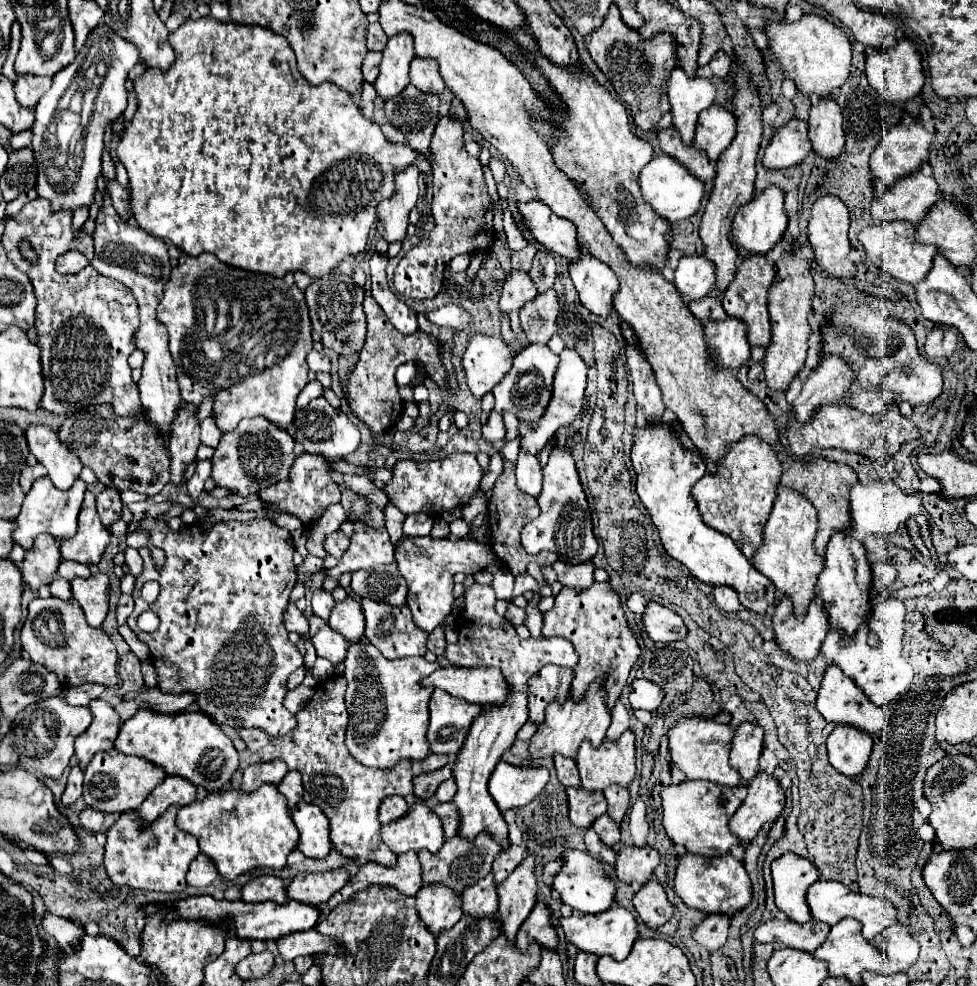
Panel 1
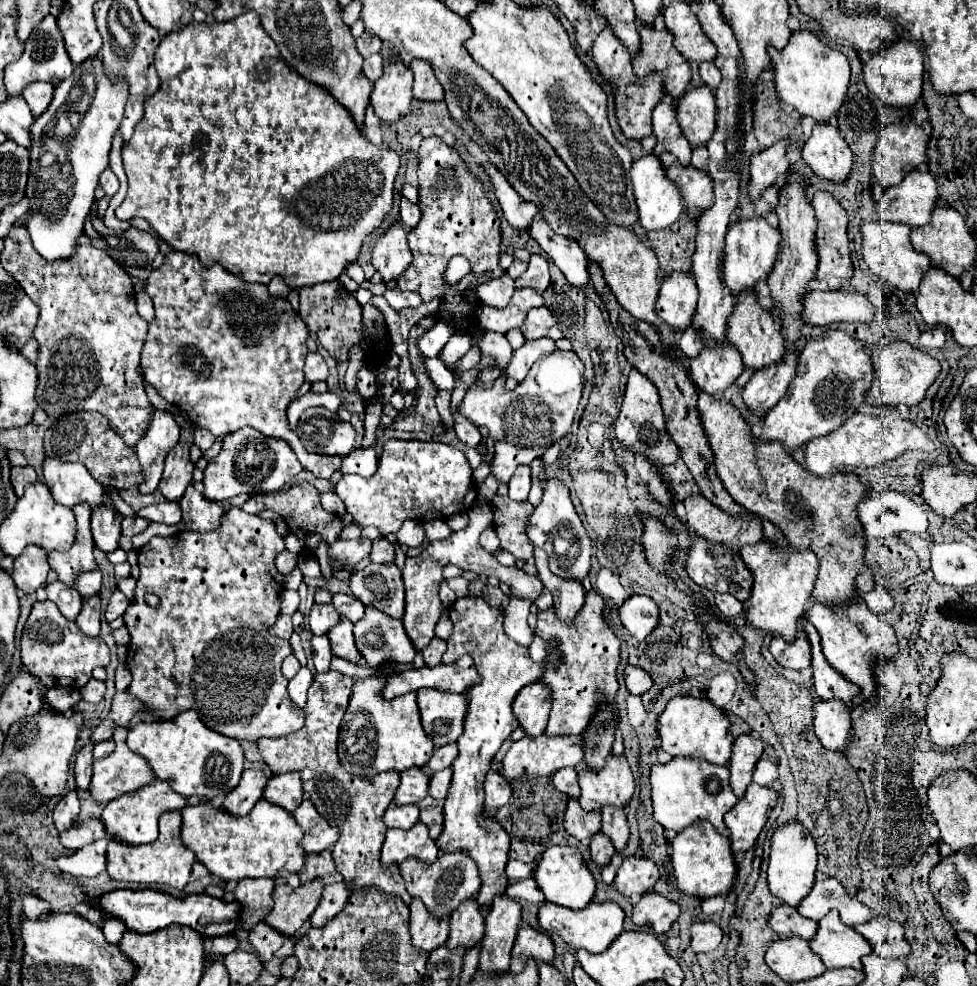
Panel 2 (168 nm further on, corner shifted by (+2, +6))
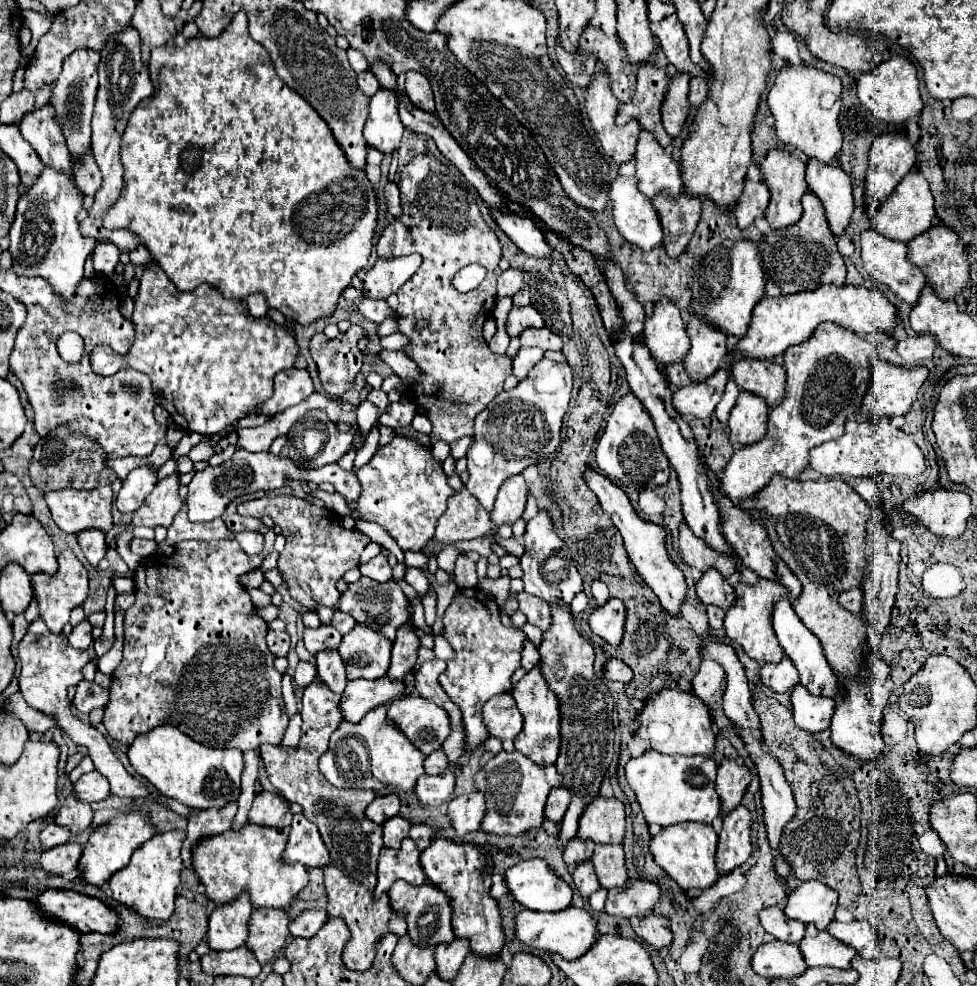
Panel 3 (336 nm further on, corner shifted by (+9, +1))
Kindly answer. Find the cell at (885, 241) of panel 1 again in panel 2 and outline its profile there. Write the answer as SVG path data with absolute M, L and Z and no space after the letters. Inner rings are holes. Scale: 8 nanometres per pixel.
M868 222L862 226L862 260L870 268L870 272L882 280L888 280L900 290L914 292L924 274L930 270L930 258L920 254L910 244L910 226L900 222Z

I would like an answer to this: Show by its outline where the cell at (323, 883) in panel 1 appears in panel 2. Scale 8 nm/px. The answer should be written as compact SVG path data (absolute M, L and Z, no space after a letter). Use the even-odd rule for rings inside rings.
M320 878L308 880L300 888L280 884L274 888L274 908L264 920L278 932L296 934L320 904L322 894L324 882Z

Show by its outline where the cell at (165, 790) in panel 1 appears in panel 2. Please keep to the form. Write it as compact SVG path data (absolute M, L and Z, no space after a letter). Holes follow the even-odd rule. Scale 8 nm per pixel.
M154 780L150 786L140 788L136 794L124 794L116 800L112 800L100 818L104 818L106 832L122 842L128 844L144 844L144 842L154 842L158 838L158 816L168 810L180 810L186 806L188 800L182 798L182 794L176 794L168 782Z

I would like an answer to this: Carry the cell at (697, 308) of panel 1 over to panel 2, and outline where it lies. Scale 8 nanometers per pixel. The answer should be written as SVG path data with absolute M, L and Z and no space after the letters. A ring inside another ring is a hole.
M690 324L688 330L684 330L684 334L678 334L678 346L688 358L696 358L704 348L704 342L700 342L700 334L696 334L696 330L692 330Z

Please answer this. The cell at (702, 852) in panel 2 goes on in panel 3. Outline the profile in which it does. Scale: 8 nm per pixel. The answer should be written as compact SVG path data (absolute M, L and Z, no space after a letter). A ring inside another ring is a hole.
M677 823L673 827L663 827L659 835L651 837L649 851L655 863L677 881L681 889L709 889L717 879L719 873L715 869L715 849L717 849L717 833L707 823Z

